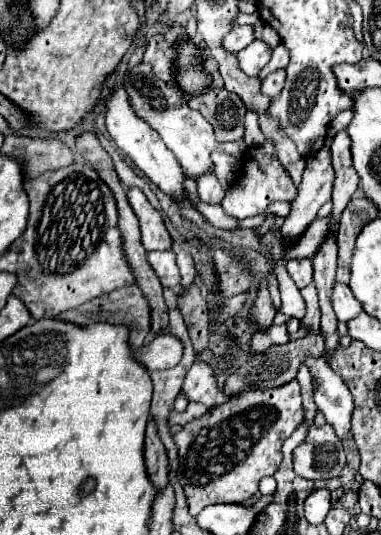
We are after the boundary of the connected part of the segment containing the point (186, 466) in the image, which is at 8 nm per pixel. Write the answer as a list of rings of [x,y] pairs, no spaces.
[[[293,380],[285,386],[273,390],[249,390],[237,396],[231,396],[225,404],[209,408],[201,418],[183,426],[181,432],[173,436],[175,446],[179,450],[179,468],[177,480],[183,484],[187,506],[191,516],[197,516],[209,504],[243,504],[247,502],[259,488],[259,480],[263,476],[273,476],[283,460],[281,444],[303,424],[303,406],[301,406],[301,388],[299,382]]]

